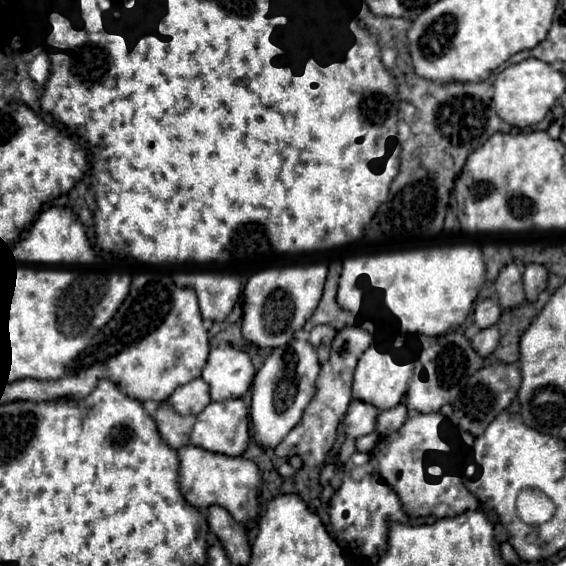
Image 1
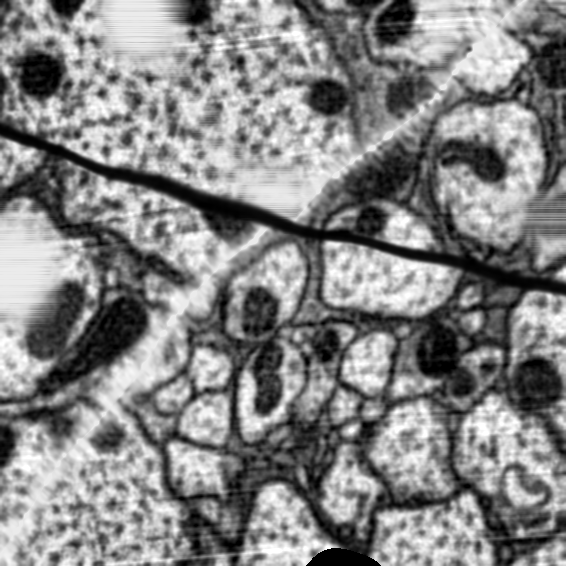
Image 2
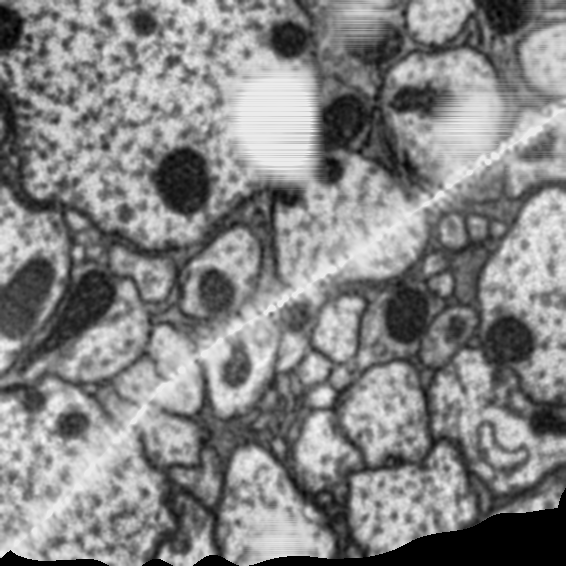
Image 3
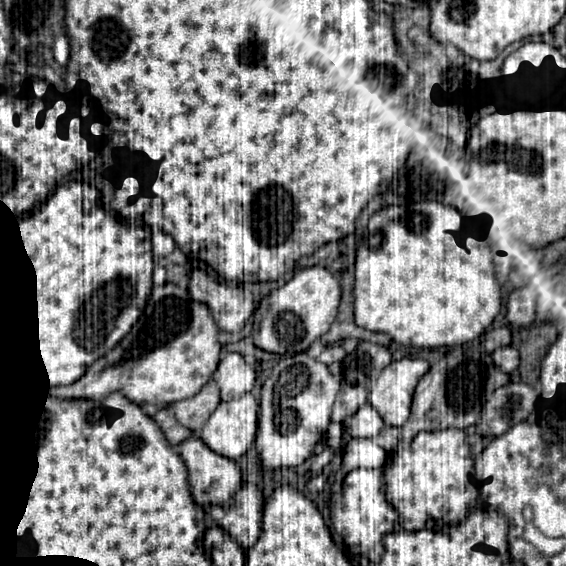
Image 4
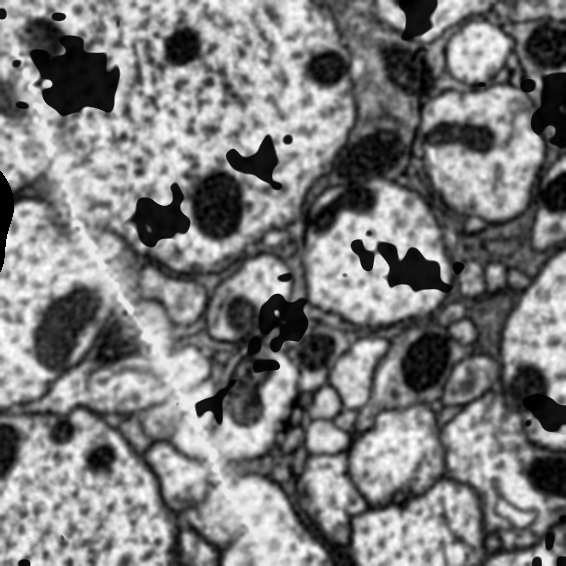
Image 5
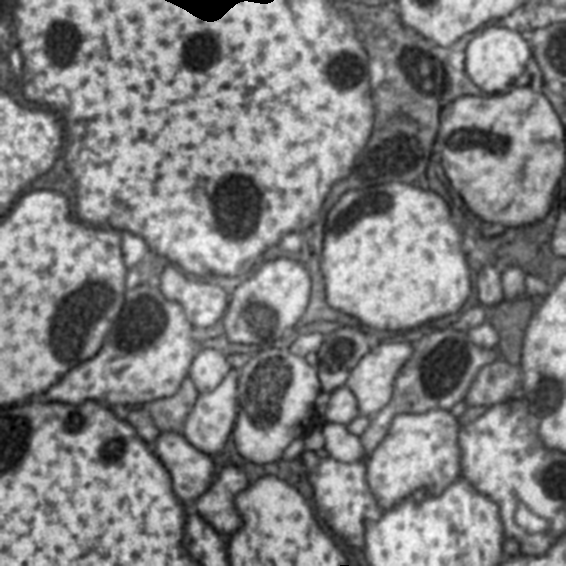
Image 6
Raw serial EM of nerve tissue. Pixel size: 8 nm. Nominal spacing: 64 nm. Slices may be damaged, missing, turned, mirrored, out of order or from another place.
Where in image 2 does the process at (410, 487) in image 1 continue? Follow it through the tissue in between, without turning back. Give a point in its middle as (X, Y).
(411, 447)

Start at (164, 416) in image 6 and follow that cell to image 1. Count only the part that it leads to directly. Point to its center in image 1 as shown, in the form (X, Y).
(191, 400)

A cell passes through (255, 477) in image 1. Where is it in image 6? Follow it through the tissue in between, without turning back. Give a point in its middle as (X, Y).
(192, 472)

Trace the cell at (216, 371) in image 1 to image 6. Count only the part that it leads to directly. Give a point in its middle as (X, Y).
(209, 369)

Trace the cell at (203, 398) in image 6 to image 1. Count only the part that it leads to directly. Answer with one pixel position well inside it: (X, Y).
(223, 428)

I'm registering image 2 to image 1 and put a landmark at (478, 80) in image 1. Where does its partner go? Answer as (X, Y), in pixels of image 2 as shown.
(435, 69)

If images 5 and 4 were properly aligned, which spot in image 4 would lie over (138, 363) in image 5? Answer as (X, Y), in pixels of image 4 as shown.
(173, 353)

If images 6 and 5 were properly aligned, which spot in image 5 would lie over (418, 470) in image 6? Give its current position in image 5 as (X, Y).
(400, 464)

